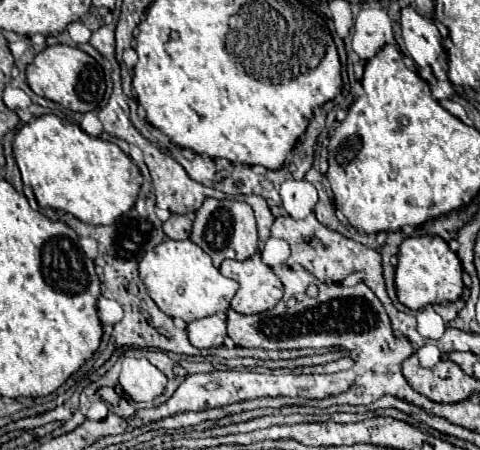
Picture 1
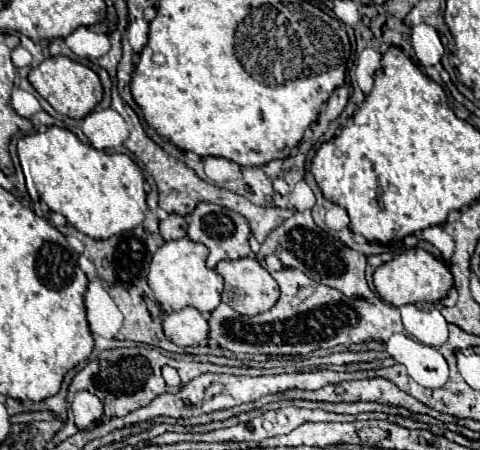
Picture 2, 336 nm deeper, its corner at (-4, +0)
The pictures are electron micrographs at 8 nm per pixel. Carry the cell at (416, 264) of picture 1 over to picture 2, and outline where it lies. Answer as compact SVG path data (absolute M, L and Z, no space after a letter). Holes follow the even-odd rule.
M422 248L406 250L394 260L382 264L380 268L376 268L372 280L380 298L394 306L416 304L416 302L436 302L444 298L448 290L454 286L454 278L450 276L448 266L442 260L436 260L432 254L428 254Z

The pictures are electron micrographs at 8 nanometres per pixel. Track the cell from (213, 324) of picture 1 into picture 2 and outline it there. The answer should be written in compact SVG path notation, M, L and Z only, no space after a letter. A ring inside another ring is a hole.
M196 308L164 314L162 328L166 338L178 346L200 346L208 338L208 322Z

